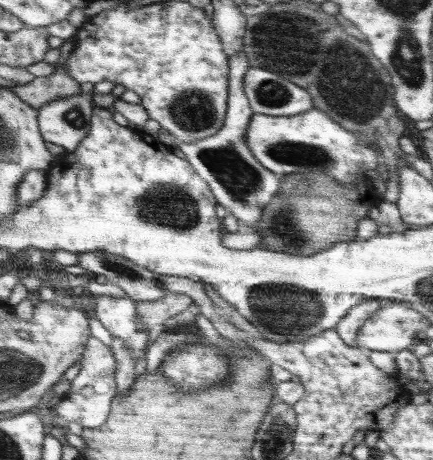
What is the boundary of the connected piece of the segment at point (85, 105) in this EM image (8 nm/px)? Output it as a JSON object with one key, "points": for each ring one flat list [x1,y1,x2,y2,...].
{"points":[[92,93,66,96,44,104,38,109,44,140,62,146,65,150,62,156,72,154,90,130,92,109]]}

